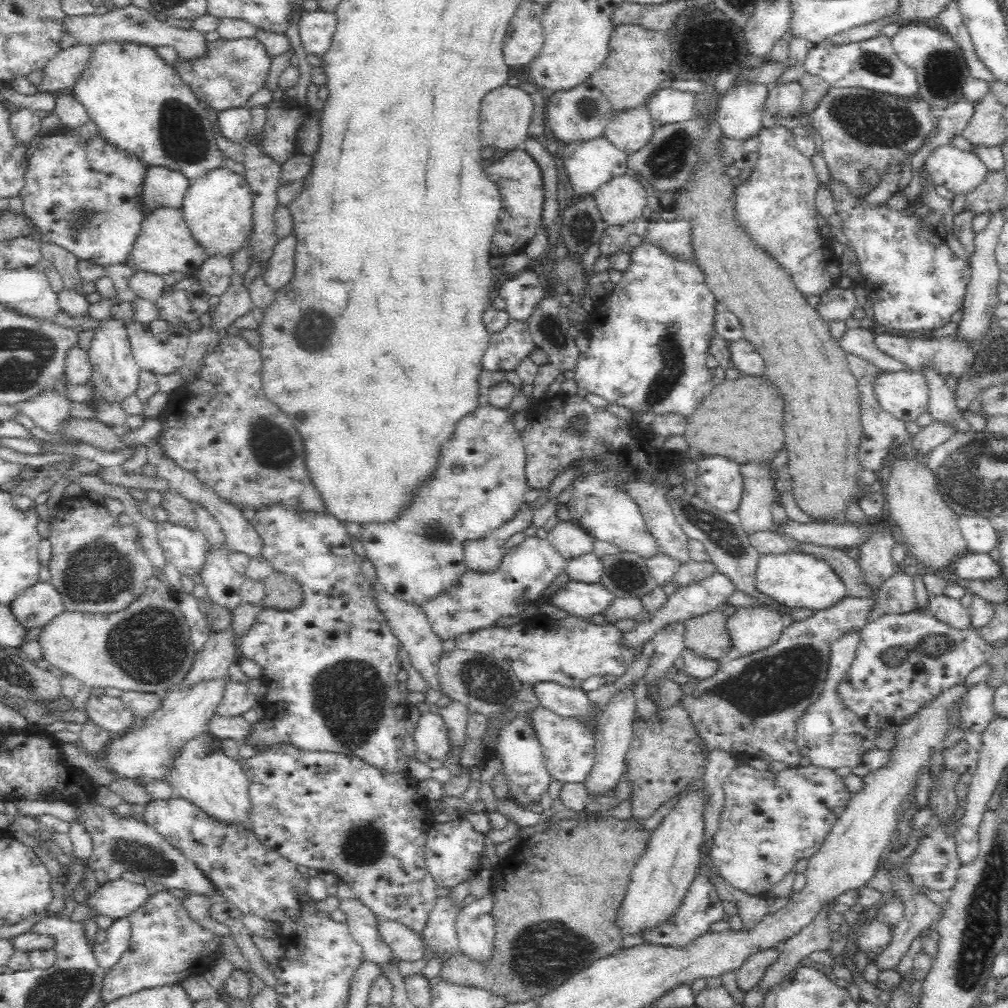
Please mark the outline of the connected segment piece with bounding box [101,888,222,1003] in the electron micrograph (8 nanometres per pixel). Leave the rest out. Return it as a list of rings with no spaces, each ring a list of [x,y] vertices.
[[[168,889],[154,890],[151,897],[127,918],[131,922],[131,941],[120,961],[105,974],[101,1000],[106,1003],[141,988],[180,983],[188,975],[202,972],[214,958],[221,956],[220,936],[193,920],[184,909],[182,899],[174,897]]]

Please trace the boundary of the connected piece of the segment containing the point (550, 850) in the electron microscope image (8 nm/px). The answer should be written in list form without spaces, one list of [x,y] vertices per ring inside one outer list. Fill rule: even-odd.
[[[606,816],[606,818],[598,818],[598,820],[594,820],[594,818],[592,818],[592,820],[560,820],[544,831],[534,833],[528,838],[521,840],[520,844],[514,848],[509,858],[505,859],[505,866],[503,865],[504,859],[500,859],[491,869],[493,878],[490,894],[493,897],[493,908],[489,914],[494,919],[494,923],[496,923],[496,938],[494,938],[493,948],[495,958],[492,960],[492,964],[490,964],[490,966],[484,966],[483,964],[478,964],[470,960],[464,954],[456,954],[448,957],[443,962],[438,976],[450,984],[483,988],[495,995],[506,997],[514,1003],[526,1002],[527,1000],[538,1000],[540,997],[544,996],[544,994],[549,993],[550,990],[558,988],[560,984],[566,982],[569,976],[586,968],[589,963],[616,952],[616,950],[624,946],[622,937],[625,935],[622,926],[618,926],[618,910],[622,908],[624,896],[628,894],[632,872],[636,867],[638,859],[646,852],[650,836],[650,829],[648,830],[641,821],[633,817],[628,818],[628,820],[618,820],[618,818]]]

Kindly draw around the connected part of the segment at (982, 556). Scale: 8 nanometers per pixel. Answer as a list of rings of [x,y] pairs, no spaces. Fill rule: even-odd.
[[[969,551],[954,562],[954,569],[963,580],[1000,580],[1002,563],[989,552]]]

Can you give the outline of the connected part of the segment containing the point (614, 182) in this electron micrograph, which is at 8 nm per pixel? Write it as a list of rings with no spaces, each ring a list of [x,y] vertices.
[[[630,171],[611,178],[592,195],[602,219],[609,225],[626,224],[642,215],[642,211],[651,205],[646,190],[638,180],[634,180]]]

